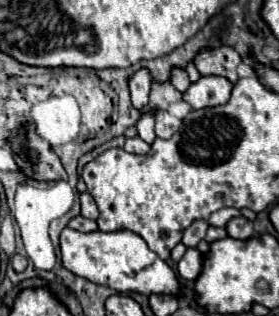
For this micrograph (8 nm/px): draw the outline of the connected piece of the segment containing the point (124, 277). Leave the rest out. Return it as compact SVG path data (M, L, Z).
M67 227L61 233L61 261L71 273L93 283L107 285L117 293L141 293L147 297L159 293L183 297L183 287L175 271L163 259L159 259L139 235L131 231L81 233Z

